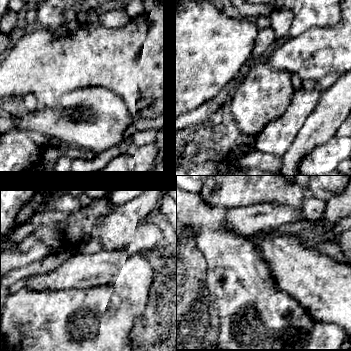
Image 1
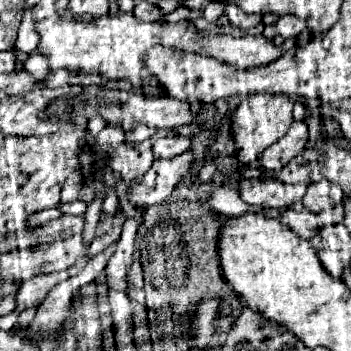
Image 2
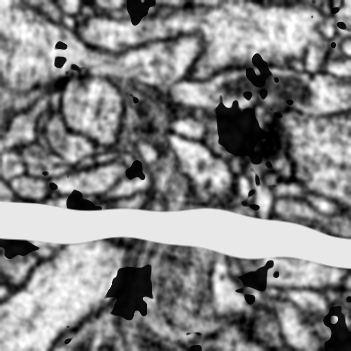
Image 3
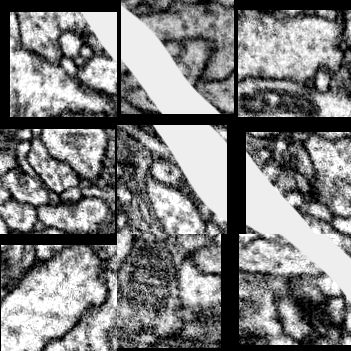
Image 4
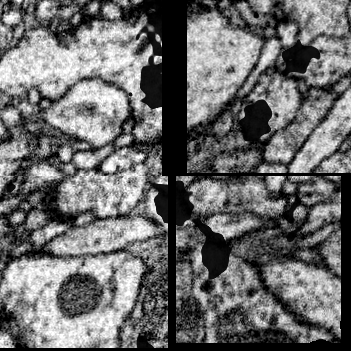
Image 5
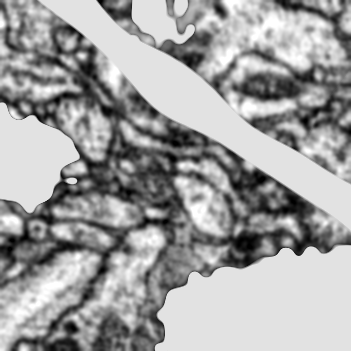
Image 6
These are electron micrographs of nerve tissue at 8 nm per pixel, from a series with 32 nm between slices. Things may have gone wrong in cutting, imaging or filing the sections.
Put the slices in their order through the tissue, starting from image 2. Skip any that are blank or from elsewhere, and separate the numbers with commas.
2, 3, 4, 6, 1, 5

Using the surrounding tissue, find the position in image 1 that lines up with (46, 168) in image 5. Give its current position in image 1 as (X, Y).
(57, 195)

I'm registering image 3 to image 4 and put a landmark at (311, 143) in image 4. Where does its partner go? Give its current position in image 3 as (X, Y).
(292, 120)

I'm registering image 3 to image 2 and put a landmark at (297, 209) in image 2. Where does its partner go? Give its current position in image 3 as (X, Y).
(56, 196)

